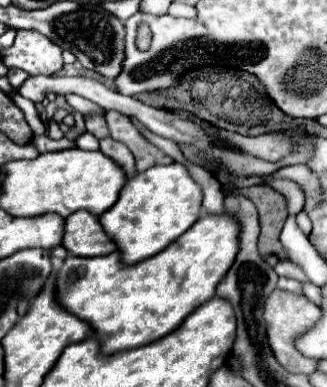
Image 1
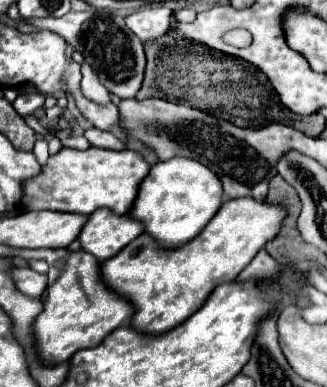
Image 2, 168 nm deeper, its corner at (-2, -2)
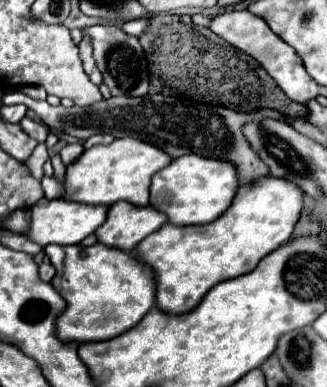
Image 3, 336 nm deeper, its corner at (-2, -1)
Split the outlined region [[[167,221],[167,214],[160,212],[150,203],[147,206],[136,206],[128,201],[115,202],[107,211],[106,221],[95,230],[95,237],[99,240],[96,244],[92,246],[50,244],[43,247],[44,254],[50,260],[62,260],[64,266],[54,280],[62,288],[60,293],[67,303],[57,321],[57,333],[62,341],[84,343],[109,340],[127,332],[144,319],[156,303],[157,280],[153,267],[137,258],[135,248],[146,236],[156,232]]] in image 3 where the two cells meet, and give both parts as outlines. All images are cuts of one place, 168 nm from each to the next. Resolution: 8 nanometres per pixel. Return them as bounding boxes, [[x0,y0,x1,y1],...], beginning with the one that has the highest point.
[[95,201,167,251],[43,241,156,342]]

